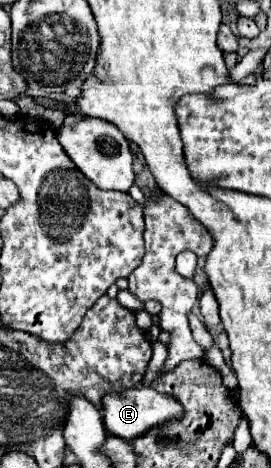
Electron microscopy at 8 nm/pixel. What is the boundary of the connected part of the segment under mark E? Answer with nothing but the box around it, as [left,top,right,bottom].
[102,386,182,442]

